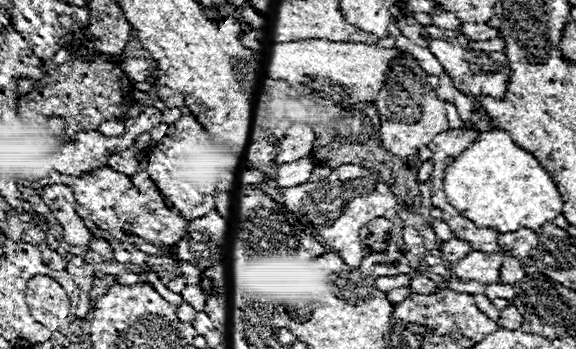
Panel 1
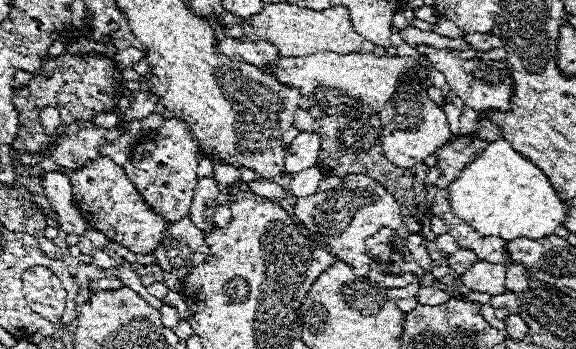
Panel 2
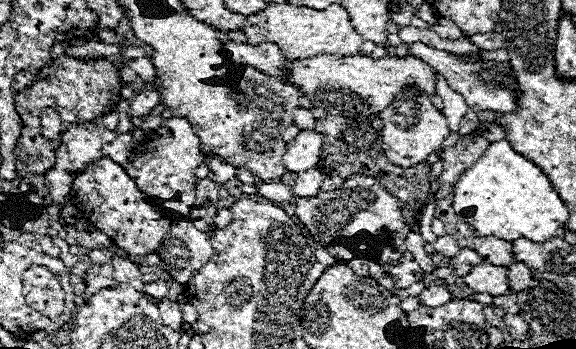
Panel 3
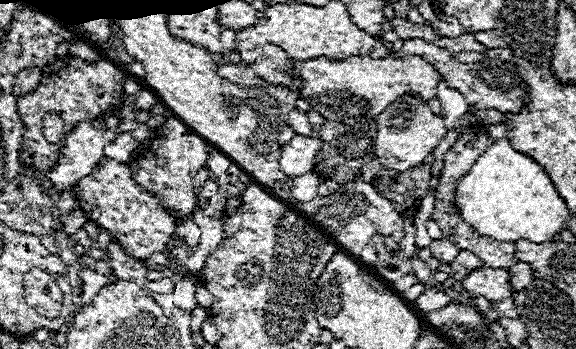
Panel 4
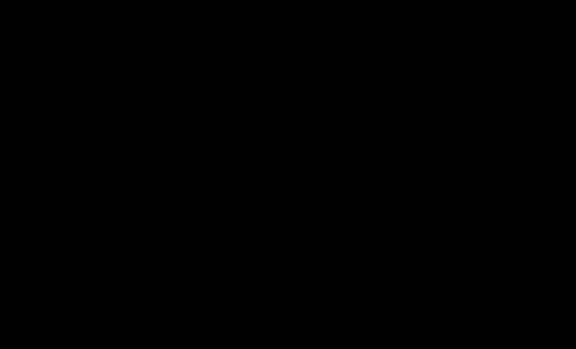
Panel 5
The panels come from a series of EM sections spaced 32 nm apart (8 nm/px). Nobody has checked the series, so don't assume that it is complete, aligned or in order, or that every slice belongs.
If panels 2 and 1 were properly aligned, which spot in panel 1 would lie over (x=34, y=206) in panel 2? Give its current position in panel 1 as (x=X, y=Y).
(x=37, y=216)

